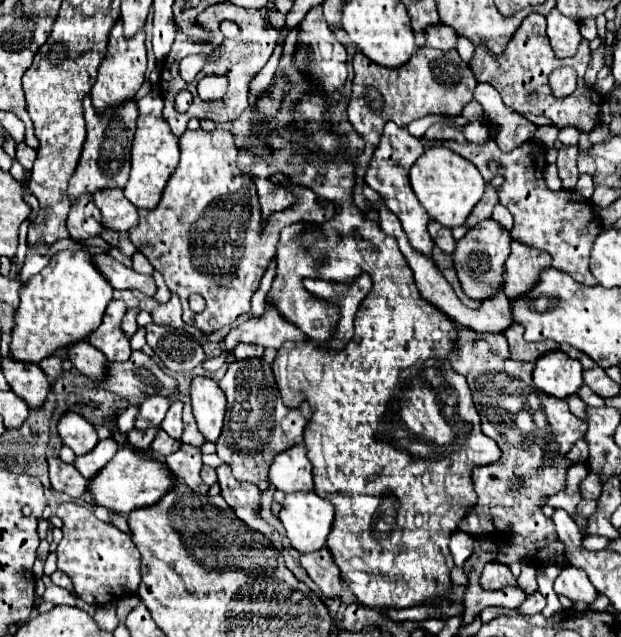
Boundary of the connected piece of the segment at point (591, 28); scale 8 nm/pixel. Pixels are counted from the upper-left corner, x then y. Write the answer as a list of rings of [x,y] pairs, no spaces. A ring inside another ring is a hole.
[[[587,18],[579,23],[580,33],[583,38],[592,41],[597,37],[597,26],[595,18]]]

